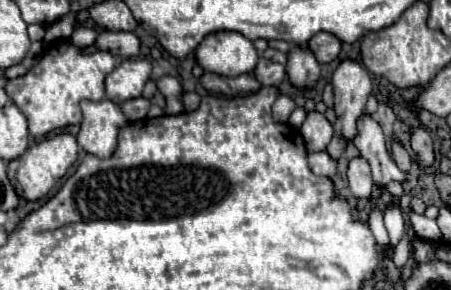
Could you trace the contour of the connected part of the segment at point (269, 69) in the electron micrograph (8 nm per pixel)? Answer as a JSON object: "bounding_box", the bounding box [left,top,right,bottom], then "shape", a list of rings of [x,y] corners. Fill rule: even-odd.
{"bounding_box":[253,58,285,86],"shape":[[[259,58],[259,64],[253,74],[263,86],[279,86],[285,78],[285,66],[265,60],[265,58]]]}

